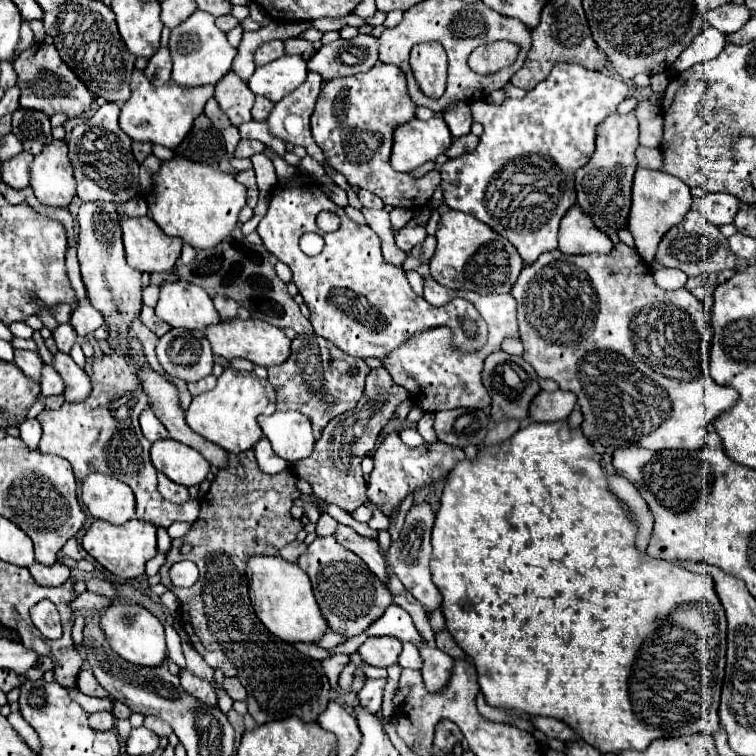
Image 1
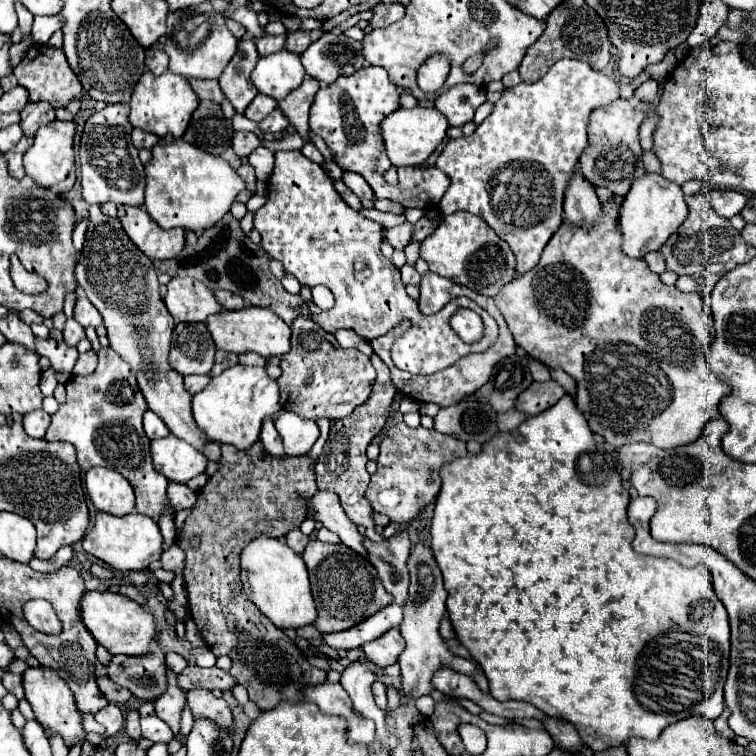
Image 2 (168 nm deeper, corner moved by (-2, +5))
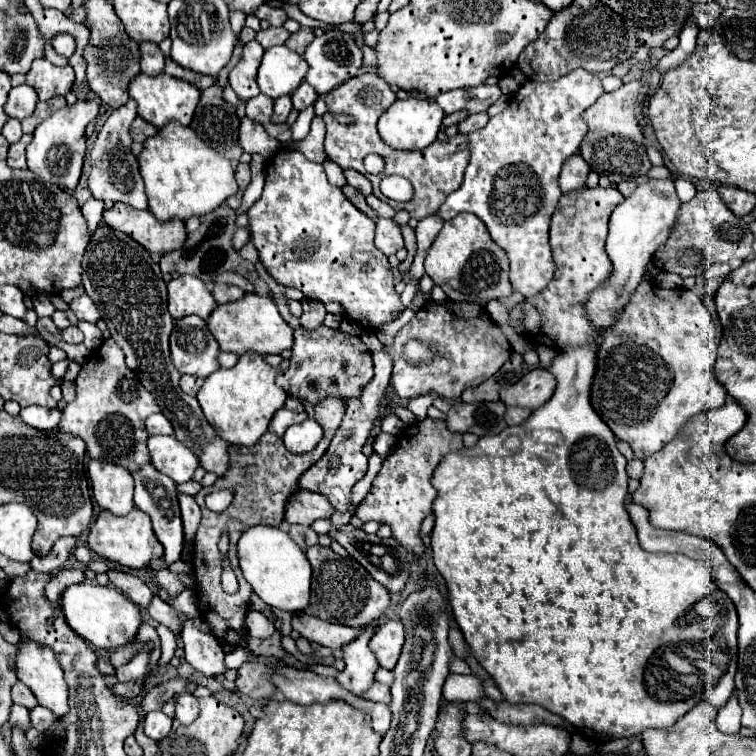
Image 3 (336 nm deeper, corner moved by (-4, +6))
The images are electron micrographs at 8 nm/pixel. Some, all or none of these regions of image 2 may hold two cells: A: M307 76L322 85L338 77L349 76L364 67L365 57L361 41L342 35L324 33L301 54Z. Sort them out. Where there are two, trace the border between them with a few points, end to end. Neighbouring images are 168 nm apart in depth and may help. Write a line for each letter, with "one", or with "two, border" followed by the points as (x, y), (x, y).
A: one

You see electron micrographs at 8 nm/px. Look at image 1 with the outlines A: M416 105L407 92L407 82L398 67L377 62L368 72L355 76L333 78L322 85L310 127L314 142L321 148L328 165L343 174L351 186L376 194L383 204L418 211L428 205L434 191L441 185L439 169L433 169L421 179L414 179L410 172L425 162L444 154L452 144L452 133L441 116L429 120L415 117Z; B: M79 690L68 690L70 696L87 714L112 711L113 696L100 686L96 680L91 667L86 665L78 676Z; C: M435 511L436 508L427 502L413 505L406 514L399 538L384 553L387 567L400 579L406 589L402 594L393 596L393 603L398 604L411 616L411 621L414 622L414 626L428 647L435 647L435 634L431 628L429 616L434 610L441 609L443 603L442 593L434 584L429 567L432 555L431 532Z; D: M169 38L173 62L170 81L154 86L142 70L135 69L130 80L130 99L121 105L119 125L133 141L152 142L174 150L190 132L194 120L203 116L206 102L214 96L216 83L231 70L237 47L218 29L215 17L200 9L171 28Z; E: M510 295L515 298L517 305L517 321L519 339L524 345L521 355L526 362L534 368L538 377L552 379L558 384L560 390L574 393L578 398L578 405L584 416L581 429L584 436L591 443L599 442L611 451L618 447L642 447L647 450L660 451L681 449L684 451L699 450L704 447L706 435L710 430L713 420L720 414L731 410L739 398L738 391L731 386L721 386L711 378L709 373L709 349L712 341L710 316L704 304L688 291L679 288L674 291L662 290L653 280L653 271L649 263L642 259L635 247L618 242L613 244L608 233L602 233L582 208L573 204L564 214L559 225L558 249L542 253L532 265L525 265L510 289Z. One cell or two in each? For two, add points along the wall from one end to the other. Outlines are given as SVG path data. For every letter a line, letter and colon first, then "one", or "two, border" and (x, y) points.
A: two, border (415, 117), (404, 121), (393, 131), (389, 153), (389, 164), (397, 171), (409, 173)
B: two, border (78, 690), (91, 696), (97, 695), (110, 699)
C: two, border (405, 590), (409, 591), (423, 607), (428, 617)
D: two, border (171, 79), (182, 86), (214, 85)
E: two, border (615, 244), (607, 253), (586, 252), (571, 254), (563, 253), (556, 249)

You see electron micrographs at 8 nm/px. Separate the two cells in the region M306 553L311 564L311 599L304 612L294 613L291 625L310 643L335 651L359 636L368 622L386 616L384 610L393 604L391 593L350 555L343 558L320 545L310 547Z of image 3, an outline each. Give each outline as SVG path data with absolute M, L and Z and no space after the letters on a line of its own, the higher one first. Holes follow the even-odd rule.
M316 545L306 551L311 564L311 599L305 614L352 628L363 628L375 619L386 616L391 593L374 580L367 570L350 555L343 558L331 548Z
M305 612L294 613L291 623L293 630L296 630L310 643L315 642L320 646L331 648L333 651L354 640L362 629L342 626L342 624L310 616Z

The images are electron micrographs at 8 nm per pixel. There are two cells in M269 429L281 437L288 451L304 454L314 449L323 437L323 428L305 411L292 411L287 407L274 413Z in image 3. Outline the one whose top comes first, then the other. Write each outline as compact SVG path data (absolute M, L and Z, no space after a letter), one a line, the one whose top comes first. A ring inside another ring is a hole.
M282 407L274 413L269 429L274 432L275 436L281 437L284 436L284 432L288 427L298 424L309 417L310 415L305 411L292 411L287 407Z
M310 416L298 424L293 424L281 436L288 451L293 454L304 454L314 449L323 437L323 428Z

